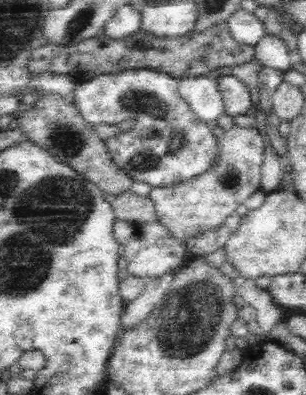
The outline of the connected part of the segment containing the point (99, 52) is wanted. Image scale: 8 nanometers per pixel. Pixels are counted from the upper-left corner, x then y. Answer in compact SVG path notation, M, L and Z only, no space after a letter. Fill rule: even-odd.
M226 23L213 25L202 33L192 35L187 33L177 38L157 38L147 36L139 31L125 39L113 41L105 37L92 37L69 47L55 47L43 44L33 50L28 61L29 71L39 73L48 71L67 75L76 82L82 82L94 75L118 74L135 67L151 67L157 71L171 73L175 77L205 75L207 71L215 70L220 66L232 66L247 63L254 59L255 45L237 42L232 37Z

